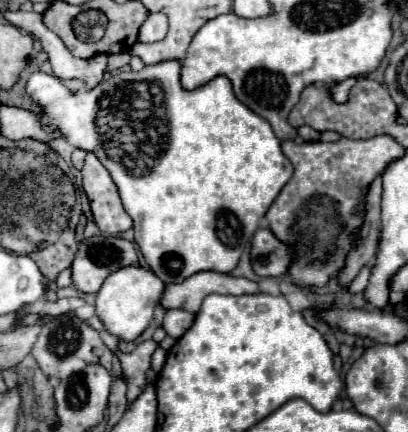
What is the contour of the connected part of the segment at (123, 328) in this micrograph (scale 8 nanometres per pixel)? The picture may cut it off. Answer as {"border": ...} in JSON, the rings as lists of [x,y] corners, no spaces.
{"border":[[[126,266],[112,272],[96,294],[96,314],[110,334],[120,340],[136,340],[152,320],[154,308],[160,302],[164,282],[144,266]]]}

